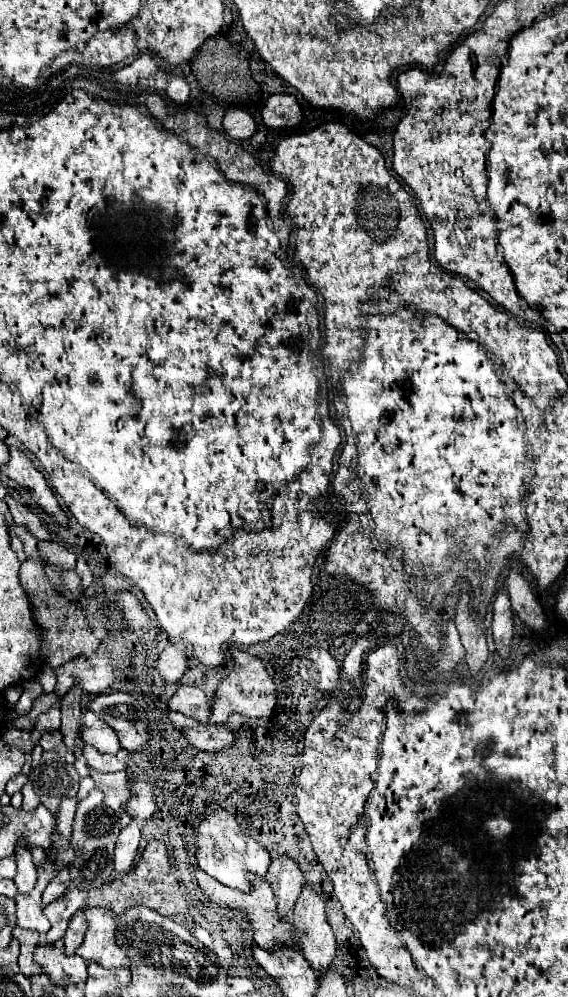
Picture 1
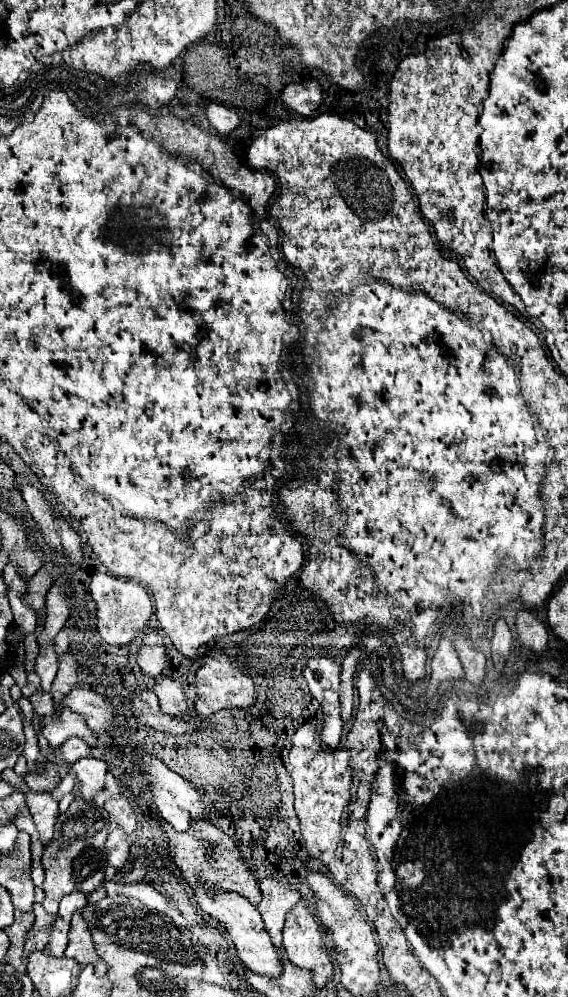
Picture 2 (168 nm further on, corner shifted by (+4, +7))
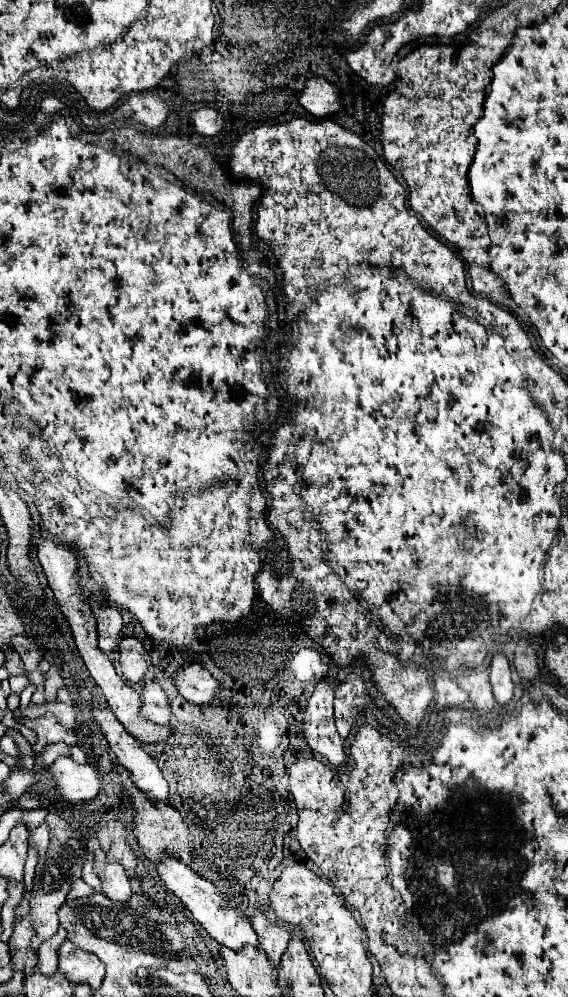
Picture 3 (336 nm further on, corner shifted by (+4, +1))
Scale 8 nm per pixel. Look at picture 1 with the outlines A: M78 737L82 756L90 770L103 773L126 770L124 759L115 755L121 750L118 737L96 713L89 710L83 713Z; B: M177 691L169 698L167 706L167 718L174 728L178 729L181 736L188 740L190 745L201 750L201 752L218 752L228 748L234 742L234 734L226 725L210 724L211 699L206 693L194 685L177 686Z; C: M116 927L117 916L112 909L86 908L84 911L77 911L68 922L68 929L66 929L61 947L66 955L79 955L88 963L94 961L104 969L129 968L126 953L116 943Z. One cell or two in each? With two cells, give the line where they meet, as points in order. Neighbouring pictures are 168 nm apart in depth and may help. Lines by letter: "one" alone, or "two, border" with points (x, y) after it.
A: two, border (81, 745), (88, 743), (100, 752), (114, 755)
B: two, border (168, 711), (177, 711), (194, 718), (198, 722), (209, 722)
C: two, border (83, 911), (82, 916), (86, 923), (86, 930), (80, 944), (74, 951), (75, 953)

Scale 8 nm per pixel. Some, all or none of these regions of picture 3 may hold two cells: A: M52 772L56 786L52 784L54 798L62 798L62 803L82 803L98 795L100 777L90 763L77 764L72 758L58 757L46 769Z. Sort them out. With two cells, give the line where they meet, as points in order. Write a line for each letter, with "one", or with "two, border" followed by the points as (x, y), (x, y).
A: one

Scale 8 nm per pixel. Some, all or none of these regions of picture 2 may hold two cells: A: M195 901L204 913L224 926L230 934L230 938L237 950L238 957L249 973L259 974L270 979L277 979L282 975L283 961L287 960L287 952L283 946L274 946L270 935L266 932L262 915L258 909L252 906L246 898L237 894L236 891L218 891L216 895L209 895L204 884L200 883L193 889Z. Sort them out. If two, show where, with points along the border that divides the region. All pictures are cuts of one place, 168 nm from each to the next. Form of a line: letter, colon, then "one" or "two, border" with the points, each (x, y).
A: one

